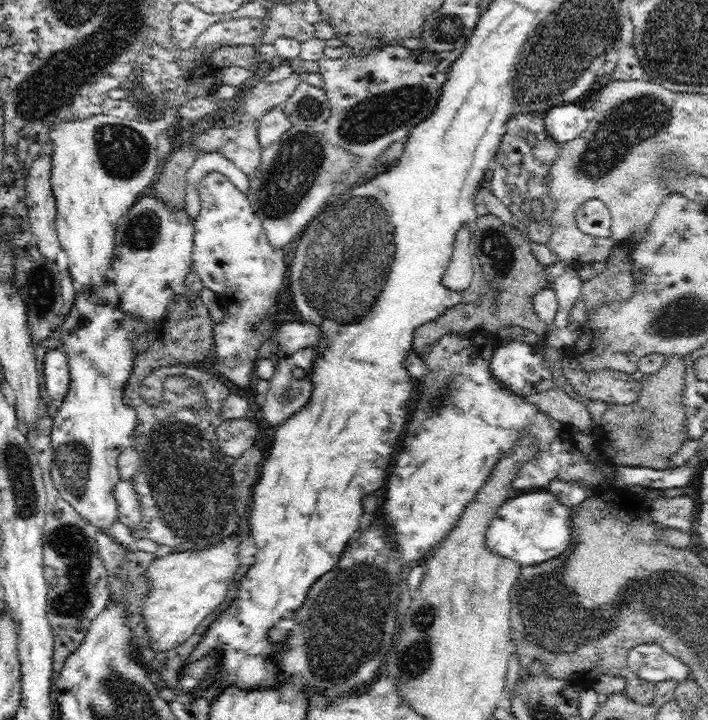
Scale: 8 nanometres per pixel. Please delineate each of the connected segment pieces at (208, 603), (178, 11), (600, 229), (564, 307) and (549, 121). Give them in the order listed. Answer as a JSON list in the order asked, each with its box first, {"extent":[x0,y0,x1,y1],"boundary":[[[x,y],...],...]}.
[{"extent":[142,532,240,650],"boundary":[[[234,532],[204,550],[172,552],[147,566],[149,593],[142,607],[142,618],[154,650],[172,650],[180,646],[226,598],[228,585],[240,566],[239,546],[240,539]]]},{"extent":[169,2,216,49],"boundary":[[[191,2],[174,4],[169,20],[173,41],[180,49],[191,48],[199,34],[210,24],[214,24],[216,16],[210,14]]]},{"extent":[576,199,611,237],"boundary":[[[598,199],[588,200],[576,210],[578,229],[592,237],[608,237],[611,234],[611,214]]]},{"extent":[545,261,583,329],"boundary":[[[559,261],[557,264],[545,266],[546,277],[550,281],[550,288],[556,292],[558,312],[556,312],[555,326],[563,329],[568,326],[570,312],[578,297],[581,296],[583,280],[573,264]]]},{"extent":[543,102,589,145],"boundary":[[[575,102],[551,108],[543,119],[546,133],[560,145],[578,138],[589,123],[584,108]]]}]

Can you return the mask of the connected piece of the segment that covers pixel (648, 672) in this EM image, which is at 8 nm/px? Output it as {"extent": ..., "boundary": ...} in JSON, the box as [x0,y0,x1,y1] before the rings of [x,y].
{"extent":[627,643,691,684],"boundary":[[[656,643],[635,646],[627,654],[627,663],[638,678],[654,684],[667,680],[684,682],[691,678],[688,666]]]}

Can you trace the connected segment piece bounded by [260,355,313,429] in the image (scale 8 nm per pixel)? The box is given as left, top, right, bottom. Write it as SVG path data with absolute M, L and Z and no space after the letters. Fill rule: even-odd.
M282 355L272 363L275 373L270 377L267 397L260 409L268 424L275 429L306 406L313 386L310 377L299 379L290 376L290 357Z

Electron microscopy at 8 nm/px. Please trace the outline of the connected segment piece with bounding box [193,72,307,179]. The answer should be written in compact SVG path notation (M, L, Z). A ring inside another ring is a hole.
M294 72L290 77L277 83L266 83L260 80L256 86L243 92L237 107L230 110L228 116L223 117L219 122L215 123L214 127L209 128L207 131L198 133L193 138L193 145L202 153L219 152L223 154L251 179L258 170L263 149L258 138L256 120L264 116L266 112L270 112L272 108L276 108L276 106L284 107L298 84L302 82L302 77L306 75L306 72Z

